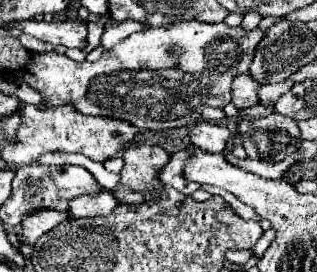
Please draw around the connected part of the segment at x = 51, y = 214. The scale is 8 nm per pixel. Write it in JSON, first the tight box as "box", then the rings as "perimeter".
{"box":[18,210,69,245],"perimeter":[[[41,210],[27,215],[27,219],[23,219],[23,223],[21,223],[23,231],[18,240],[27,245],[33,245],[39,239],[39,235],[51,231],[53,227],[57,227],[61,223],[61,219],[65,221],[67,217],[69,217],[67,213],[55,210]]]}

